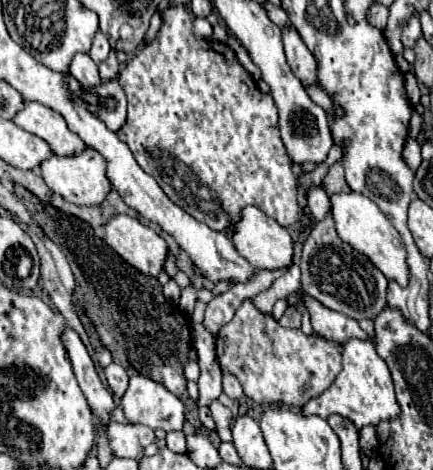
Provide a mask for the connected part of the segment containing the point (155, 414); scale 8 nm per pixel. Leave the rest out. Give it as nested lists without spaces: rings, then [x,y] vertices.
[[[144,375],[130,377],[130,385],[122,395],[122,409],[130,423],[140,423],[150,429],[164,429],[164,431],[180,431],[184,423],[184,405],[182,401],[172,395],[164,385],[152,381]]]

